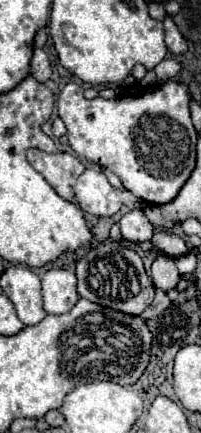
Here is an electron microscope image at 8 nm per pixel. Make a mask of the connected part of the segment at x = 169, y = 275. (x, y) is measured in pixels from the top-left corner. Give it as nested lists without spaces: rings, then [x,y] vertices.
[[[166,254],[156,256],[156,260],[152,264],[152,280],[154,280],[154,286],[164,292],[176,288],[178,280],[180,280],[180,272],[174,266],[174,260],[170,256],[166,256]]]

